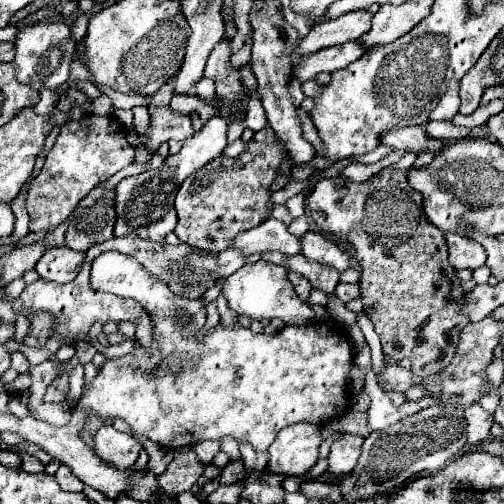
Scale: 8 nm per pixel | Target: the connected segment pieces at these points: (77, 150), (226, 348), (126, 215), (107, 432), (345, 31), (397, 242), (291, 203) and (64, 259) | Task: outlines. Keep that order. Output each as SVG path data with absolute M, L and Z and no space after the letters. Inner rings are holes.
M89 114L81 120L71 120L61 126L45 164L27 190L29 230L53 230L75 210L79 200L87 196L97 184L109 180L113 174L129 166L135 158L135 148L127 142L127 130L115 116Z
M103 252L93 260L91 268L93 290L105 290L117 296L127 296L139 302L151 316L153 322L153 344L145 348L137 344L131 354L121 358L109 358L95 380L85 388L81 396L81 408L87 416L99 414L101 418L123 418L137 434L165 446L193 446L203 440L221 440L233 436L237 442L247 442L255 450L267 450L277 432L295 422L325 424L331 418L341 416L349 406L345 378L353 364L353 348L347 342L345 332L335 324L331 328L327 322L305 324L305 326L285 326L275 336L253 334L239 322L233 328L225 328L221 322L207 330L203 336L197 332L205 326L207 310L203 298L189 300L173 294L165 282L147 272L135 258L123 256L119 252ZM173 310L185 310L193 316L189 328L177 328L173 320Z
M223 116L211 118L193 138L183 142L183 148L179 154L169 156L159 170L147 170L137 176L129 176L121 180L115 188L115 208L117 208L117 224L115 224L115 236L137 236L141 240L153 240L153 242L165 242L165 236L175 230L177 224L177 212L173 206L173 200L177 196L177 190L181 182L193 174L195 170L203 168L213 158L221 156L227 146L227 126L231 120Z
M111 424L101 426L101 430L95 436L95 454L103 462L117 466L117 470L131 468L137 462L139 452L141 444L133 436L115 430Z
M355 10L349 14L343 14L335 20L315 24L311 28L311 32L305 36L305 40L301 40L297 50L291 54L293 56L291 70L297 68L297 62L305 54L315 54L321 48L329 48L329 46L337 46L341 42L357 40L357 38L361 38L361 34L369 32L369 26L371 26L371 14L367 10Z
M389 166L361 184L349 182L343 176L321 178L315 184L313 194L307 198L307 206L317 230L351 246L363 278L359 280L361 300L365 304L363 312L373 322L375 332L381 338L383 352L393 360L409 358L417 378L427 378L445 370L455 356L461 330L469 324L461 312L465 292L455 276L455 268L447 262L445 234L425 218L425 212L421 210L421 194L409 186L407 170L395 170Z
M298 194L293 198L290 198L285 203L293 219L299 218L304 215L305 201L306 201L306 195Z
M67 246L51 248L37 262L35 270L39 272L39 276L43 280L65 284L65 282L71 282L79 274L79 268L81 268L83 260L85 260L85 254L75 252Z

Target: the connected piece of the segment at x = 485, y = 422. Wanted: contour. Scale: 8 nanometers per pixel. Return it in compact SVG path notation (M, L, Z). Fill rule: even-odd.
M477 402L471 404L465 410L465 420L467 420L467 434L469 434L469 444L477 446L483 444L485 440L489 440L491 436L491 426L493 426L493 414L485 412Z

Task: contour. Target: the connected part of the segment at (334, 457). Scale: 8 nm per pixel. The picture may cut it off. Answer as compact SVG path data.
M341 434L329 452L329 472L333 474L351 474L357 468L357 460L361 454L361 446L363 446L361 436L353 436L353 434Z

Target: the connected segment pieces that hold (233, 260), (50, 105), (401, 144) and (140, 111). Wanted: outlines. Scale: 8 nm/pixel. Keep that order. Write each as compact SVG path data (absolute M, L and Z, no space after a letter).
M223 250L217 254L217 274L219 278L227 278L229 274L237 272L247 262L245 256L237 254L237 250Z
M44 88L40 92L39 103L37 103L37 105L34 106L35 112L43 116L50 115L55 108L55 100L56 95L54 94L54 92L49 88Z
M425 126L397 128L389 134L383 134L381 142L391 146L391 148L397 148L397 150L417 150L415 154L431 152L433 156L437 156L445 146L445 142L441 142L441 140L429 138L427 132L425 132Z
M133 108L133 114L135 114L135 118L133 118L133 128L139 132L139 136L143 138L145 134L147 134L147 130L149 130L149 126L151 126L151 118L149 118L149 114L147 114L147 108Z

